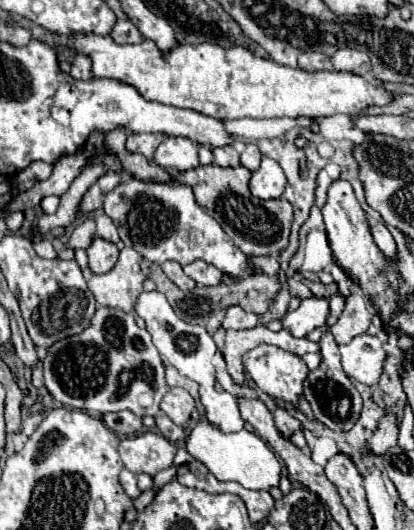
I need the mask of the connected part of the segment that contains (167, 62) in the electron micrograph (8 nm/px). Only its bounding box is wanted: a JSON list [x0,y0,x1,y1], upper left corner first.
[71,35,391,119]

